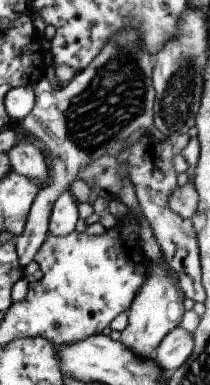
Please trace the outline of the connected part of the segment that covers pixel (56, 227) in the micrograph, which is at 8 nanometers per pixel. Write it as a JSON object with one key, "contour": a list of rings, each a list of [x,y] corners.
{"contour":[[[69,190],[54,202],[48,218],[48,233],[51,236],[67,236],[75,230],[78,220],[76,203]]]}

